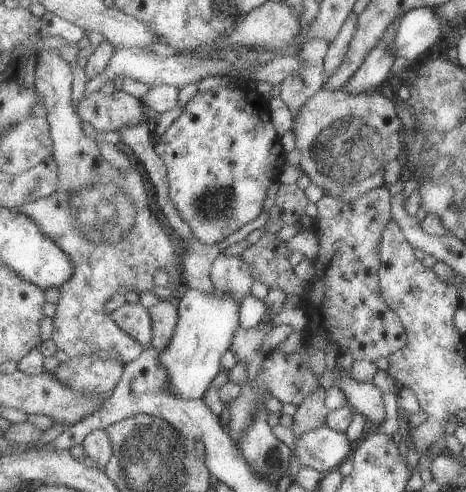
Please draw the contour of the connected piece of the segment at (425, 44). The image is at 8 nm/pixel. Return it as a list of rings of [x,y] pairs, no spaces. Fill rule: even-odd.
[[[417,8],[407,12],[401,18],[395,40],[389,44],[389,50],[395,57],[413,61],[425,54],[443,34],[443,22],[435,14],[434,8]]]

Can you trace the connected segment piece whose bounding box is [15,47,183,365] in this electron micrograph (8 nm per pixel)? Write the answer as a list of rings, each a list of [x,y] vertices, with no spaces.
[[[43,47],[37,54],[36,60],[36,93],[43,96],[43,106],[47,111],[46,120],[49,122],[51,138],[55,138],[55,154],[53,160],[57,162],[57,174],[59,183],[57,190],[49,197],[39,198],[34,202],[25,202],[17,212],[29,216],[35,220],[35,224],[41,228],[45,236],[57,242],[61,250],[73,260],[75,274],[71,280],[67,280],[63,286],[59,286],[59,300],[57,300],[56,313],[54,314],[52,339],[57,344],[56,358],[59,362],[79,357],[85,354],[95,354],[99,358],[111,358],[122,364],[129,364],[143,354],[147,346],[140,344],[127,334],[117,324],[101,324],[101,312],[105,310],[105,302],[115,294],[140,293],[155,288],[153,276],[155,272],[163,270],[169,277],[169,289],[173,294],[183,280],[181,257],[175,254],[175,246],[159,220],[153,216],[149,208],[149,196],[143,184],[141,174],[134,168],[120,170],[109,164],[101,156],[101,150],[97,148],[97,142],[92,136],[83,135],[80,116],[75,113],[73,102],[73,86],[75,71],[55,49]]]

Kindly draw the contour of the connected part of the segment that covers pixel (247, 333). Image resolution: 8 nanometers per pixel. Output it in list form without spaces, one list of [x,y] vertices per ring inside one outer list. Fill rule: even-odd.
[[[269,322],[265,328],[239,328],[235,332],[233,344],[231,344],[232,351],[240,360],[247,364],[249,370],[249,379],[255,380],[261,372],[261,364],[266,358],[266,354],[262,353],[259,348],[263,344],[263,340],[267,338],[267,334],[273,330],[273,322]]]

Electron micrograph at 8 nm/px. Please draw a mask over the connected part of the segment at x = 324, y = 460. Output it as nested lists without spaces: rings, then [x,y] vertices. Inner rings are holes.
[[[323,426],[298,438],[294,455],[302,467],[310,467],[327,474],[338,468],[343,460],[350,458],[355,445],[345,432]]]

